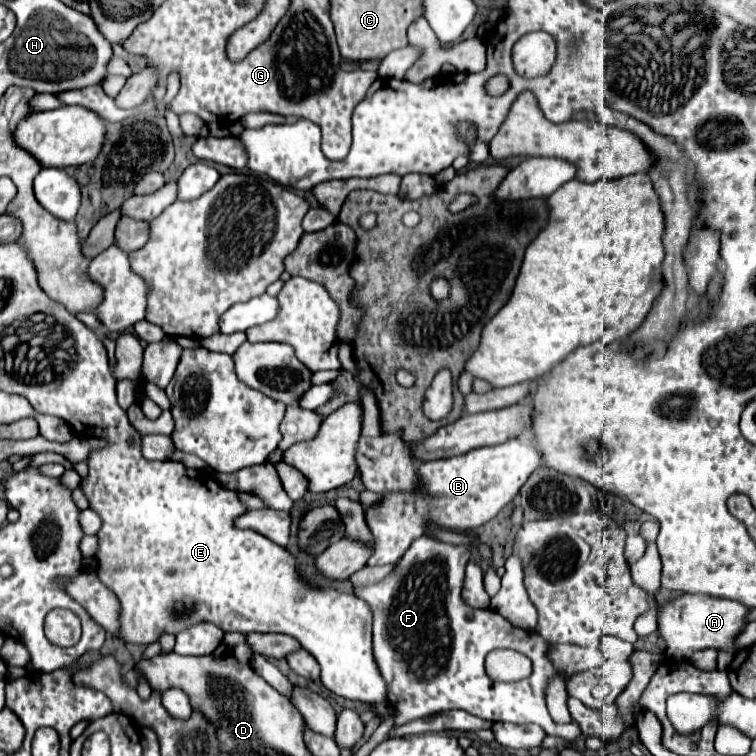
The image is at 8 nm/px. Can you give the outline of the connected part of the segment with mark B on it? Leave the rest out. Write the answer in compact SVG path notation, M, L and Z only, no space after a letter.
M531 437L521 439L509 439L501 445L493 447L479 447L473 449L465 455L459 457L449 457L449 459L439 459L439 461L427 461L417 465L417 471L421 473L421 483L425 485L425 497L409 497L409 493L383 493L381 501L365 511L365 521L367 527L371 529L371 535L375 539L375 551L373 557L369 559L369 565L387 565L387 563L397 563L409 545L425 535L427 525L433 521L441 529L451 529L451 531L467 531L473 527L481 527L483 523L491 521L521 489L521 485L527 481L527 477L541 465L541 455L535 449L535 443Z

